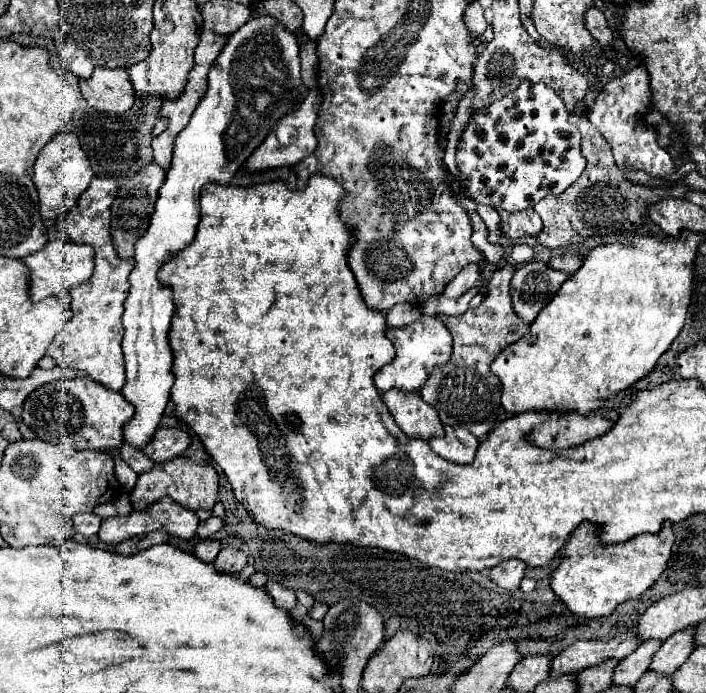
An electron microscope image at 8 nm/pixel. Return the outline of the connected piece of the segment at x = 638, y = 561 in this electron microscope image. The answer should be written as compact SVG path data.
M580 524L566 544L566 556L550 578L550 588L576 616L610 616L618 604L644 594L664 572L674 544L672 524L664 524L658 534L640 534L630 542L604 546L592 524Z

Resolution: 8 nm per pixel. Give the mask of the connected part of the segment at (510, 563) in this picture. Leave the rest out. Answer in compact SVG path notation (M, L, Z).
M504 560L490 570L490 578L504 590L518 590L524 578L526 564L520 560Z

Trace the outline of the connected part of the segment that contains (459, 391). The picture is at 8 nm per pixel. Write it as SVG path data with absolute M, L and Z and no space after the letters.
M506 264L498 268L492 278L486 282L486 298L478 308L470 308L460 316L450 316L444 324L454 338L454 352L446 364L440 364L432 370L420 396L426 404L436 408L442 424L454 424L468 428L478 440L482 440L492 426L496 426L500 406L500 380L490 372L490 362L500 354L502 348L520 340L530 324L516 316L510 300L510 278L516 266Z

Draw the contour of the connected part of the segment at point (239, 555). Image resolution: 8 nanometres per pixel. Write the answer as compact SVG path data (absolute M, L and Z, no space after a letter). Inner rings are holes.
M224 546L214 560L214 568L222 574L240 574L246 564L248 564L246 554L232 546Z

